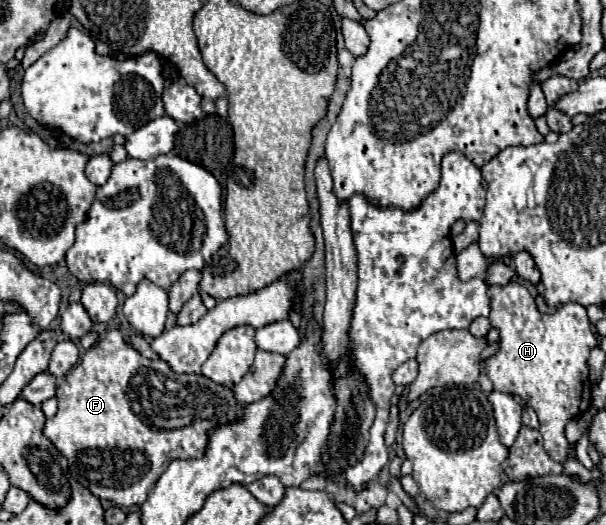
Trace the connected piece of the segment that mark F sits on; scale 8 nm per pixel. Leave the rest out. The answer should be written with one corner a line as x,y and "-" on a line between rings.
110,329
106,337
100,339
74,369
70,369
58,385
56,397
58,413
52,419
46,419
44,435
68,459
74,481
118,507
142,505
160,473
164,473
175,458
204,457
212,429
240,421
244,409
244,403
234,397
232,387
218,385
204,375
176,375
166,361
152,361
140,355
124,341
118,329

